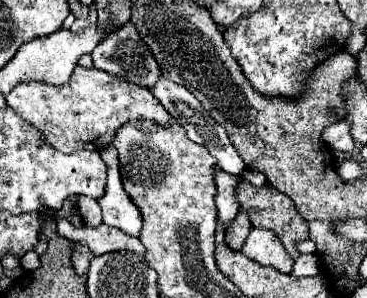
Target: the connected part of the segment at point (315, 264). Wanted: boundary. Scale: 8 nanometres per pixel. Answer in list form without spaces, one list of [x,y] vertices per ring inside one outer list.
[[[302,254],[296,258],[296,268],[290,272],[290,276],[294,278],[304,278],[304,276],[312,276],[312,274],[320,274],[320,260],[316,254]]]

